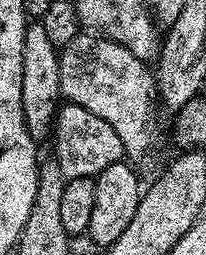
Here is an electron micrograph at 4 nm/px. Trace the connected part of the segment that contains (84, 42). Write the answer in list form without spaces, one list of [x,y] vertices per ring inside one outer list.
[[[78,33],[67,46],[60,48],[59,54],[60,98],[91,109],[95,117],[103,117],[119,133],[125,155],[129,159],[143,158],[153,143],[149,130],[153,127],[153,103],[155,107],[155,75],[145,68],[146,60],[135,57],[123,45],[100,33]]]

